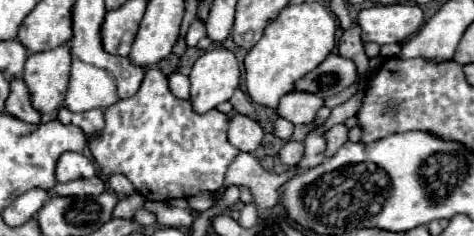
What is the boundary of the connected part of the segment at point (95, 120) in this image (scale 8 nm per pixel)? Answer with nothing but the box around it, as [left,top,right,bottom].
[59,107,105,139]

